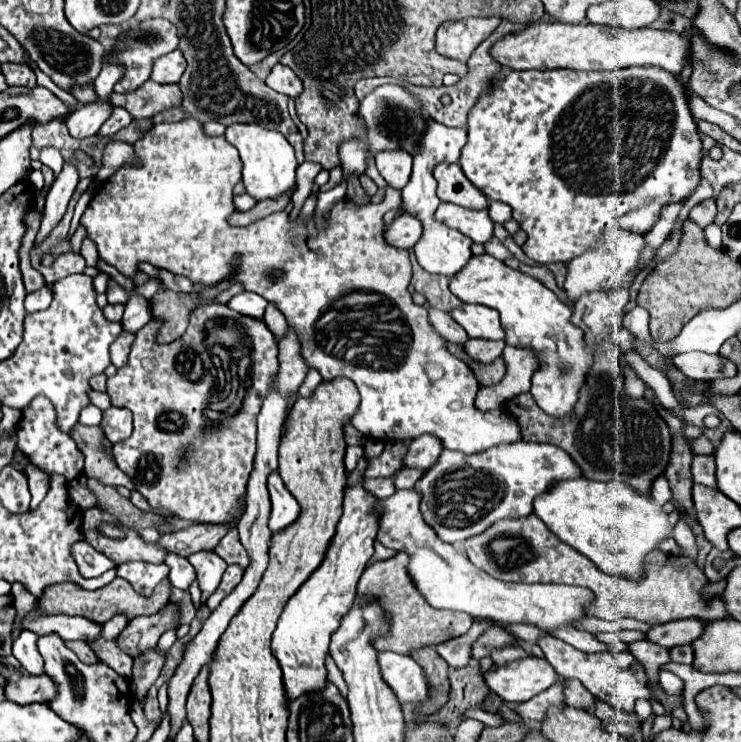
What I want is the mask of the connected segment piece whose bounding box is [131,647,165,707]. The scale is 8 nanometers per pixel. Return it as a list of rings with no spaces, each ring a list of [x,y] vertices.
[[[153,647],[151,651],[147,649],[145,653],[133,657],[133,685],[135,685],[135,697],[143,707],[145,695],[151,689],[151,685],[157,681],[161,667],[165,661],[165,653],[161,653],[157,647]]]

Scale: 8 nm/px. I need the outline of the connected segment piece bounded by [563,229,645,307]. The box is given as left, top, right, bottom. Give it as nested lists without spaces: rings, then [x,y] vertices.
[[[615,229],[611,233],[605,233],[603,235],[603,245],[597,245],[595,249],[589,249],[587,253],[575,257],[567,265],[567,277],[565,277],[565,283],[563,283],[563,289],[567,293],[565,303],[571,307],[571,305],[575,305],[575,301],[583,293],[611,289],[627,271],[631,271],[637,265],[643,245],[645,245],[643,235],[637,235],[637,233],[631,233],[631,231]]]

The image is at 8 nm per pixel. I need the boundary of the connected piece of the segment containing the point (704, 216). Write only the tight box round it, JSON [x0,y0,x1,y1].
[689,199,717,229]

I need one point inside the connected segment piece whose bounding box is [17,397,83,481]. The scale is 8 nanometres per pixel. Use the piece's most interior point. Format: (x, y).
(45, 445)

